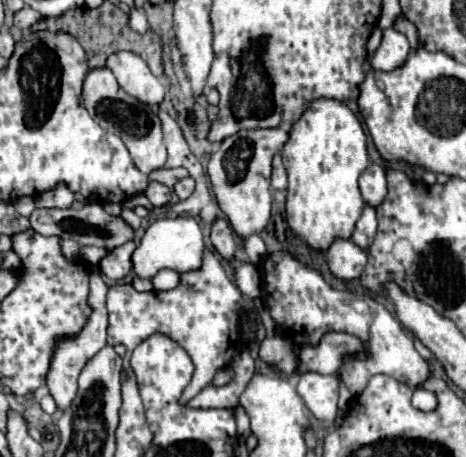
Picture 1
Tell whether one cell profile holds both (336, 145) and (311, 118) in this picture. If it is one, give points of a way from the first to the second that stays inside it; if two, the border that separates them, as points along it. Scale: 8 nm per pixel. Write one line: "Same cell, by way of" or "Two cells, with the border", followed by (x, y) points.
Same cell, by way of (332, 141)

